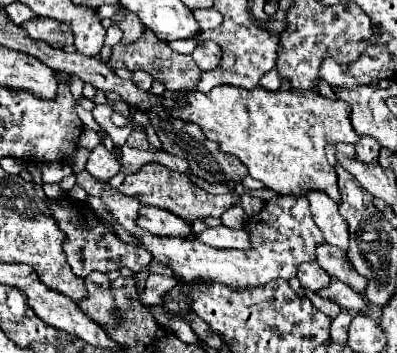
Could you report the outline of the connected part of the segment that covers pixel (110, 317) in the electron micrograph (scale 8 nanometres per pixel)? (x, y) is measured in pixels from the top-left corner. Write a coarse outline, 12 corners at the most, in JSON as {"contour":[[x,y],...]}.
{"contour":[[89,274],[79,308],[97,324],[117,324],[107,274]]}

